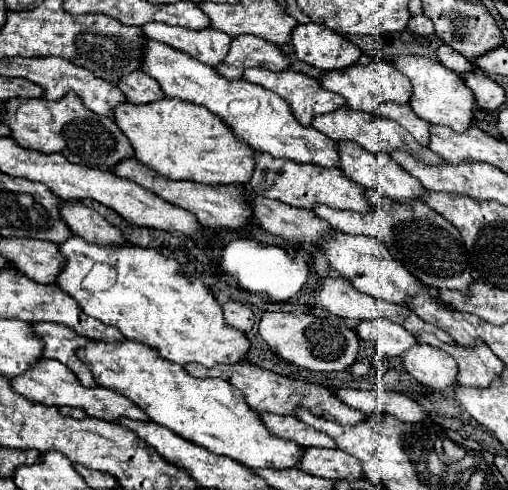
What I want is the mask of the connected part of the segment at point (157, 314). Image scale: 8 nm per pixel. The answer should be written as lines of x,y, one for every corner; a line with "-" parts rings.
74,233
58,249
64,265
56,285
74,297
86,315
118,327
126,339
152,345
164,359
178,365
200,363
214,367
216,363
244,361
250,347
246,335
224,323
222,309
212,293
200,281
196,293
194,281
180,273
180,265
174,259
160,255
156,249
130,243
88,243

